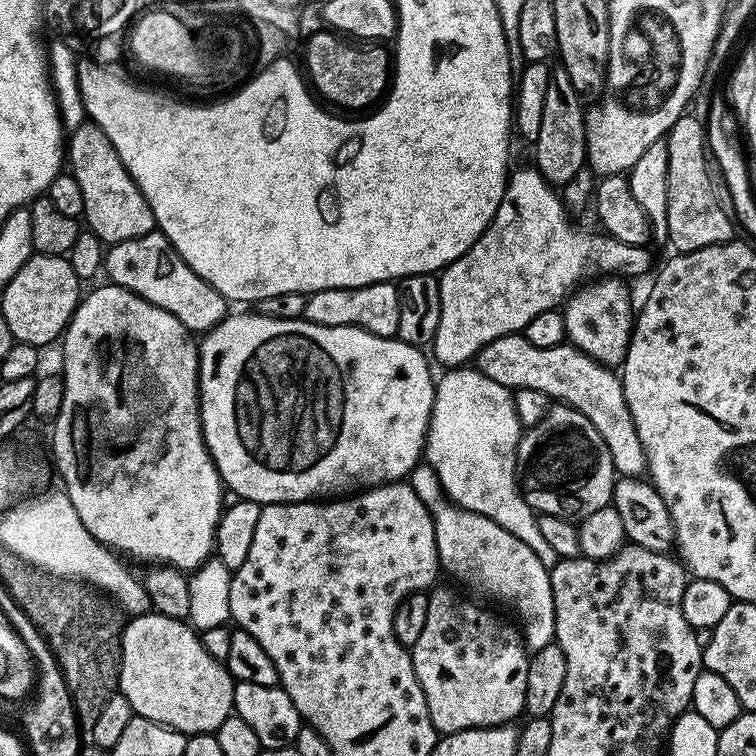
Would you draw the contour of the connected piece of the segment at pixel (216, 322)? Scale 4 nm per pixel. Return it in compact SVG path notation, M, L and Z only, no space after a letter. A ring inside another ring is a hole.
M232 302L221 307L217 316L208 321L191 337L192 365L190 380L193 393L193 424L197 440L215 479L238 500L254 500L265 504L271 500L307 500L324 498L355 489L377 478L391 477L405 471L417 459L424 434L424 416L427 414L430 376L424 373L424 364L415 347L387 336L371 336L361 328L349 324L318 322L306 315L291 316L271 312L256 302Z

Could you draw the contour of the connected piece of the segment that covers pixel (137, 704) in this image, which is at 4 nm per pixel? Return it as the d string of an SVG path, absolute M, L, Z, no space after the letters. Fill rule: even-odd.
M140 616L129 619L124 627L124 655L120 674L119 695L130 702L133 713L150 722L158 722L158 726L166 726L170 730L178 730L183 736L194 734L216 733L236 711L236 689L238 687L234 674L230 670L227 659L210 650L206 642L202 642L200 629L179 616Z

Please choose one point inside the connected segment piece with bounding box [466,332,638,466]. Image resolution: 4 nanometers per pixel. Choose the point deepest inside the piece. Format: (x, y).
(506, 358)

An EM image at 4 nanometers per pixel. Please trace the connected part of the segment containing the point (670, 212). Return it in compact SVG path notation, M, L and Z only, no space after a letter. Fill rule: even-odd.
M681 110L672 117L667 125L669 149L667 155L666 173L666 206L662 213L664 228L668 231L668 236L673 240L676 248L686 248L698 246L700 242L710 242L714 238L722 238L729 235L730 213L722 199L721 193L712 185L712 176L708 173L708 164L704 161L706 156L706 137L702 127L702 120L699 115Z

